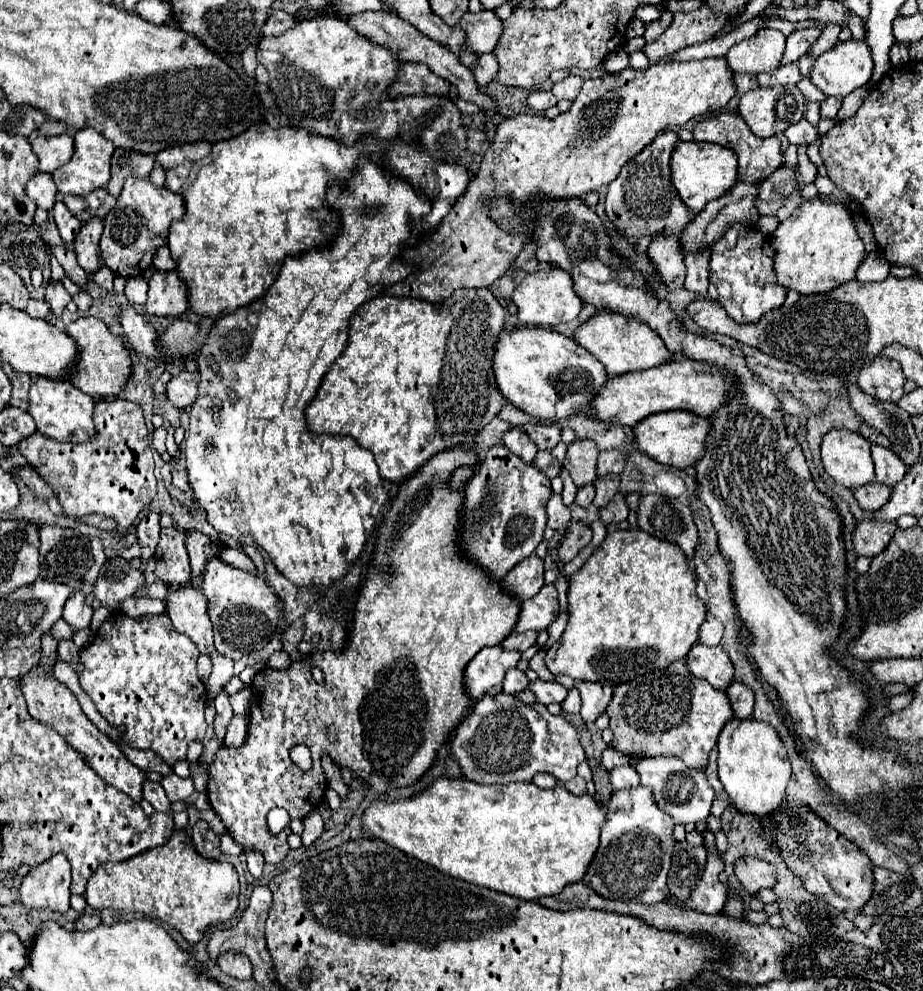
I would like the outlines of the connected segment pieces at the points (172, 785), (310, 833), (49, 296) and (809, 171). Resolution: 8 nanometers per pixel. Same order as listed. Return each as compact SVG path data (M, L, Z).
M173 773L167 775L167 777L163 777L161 785L163 785L163 789L167 791L167 797L169 797L171 803L175 803L175 801L185 801L185 799L195 791L191 777L189 777L189 779L181 779L181 777L173 775Z
M313 811L313 815L307 815L303 819L303 825L305 825L305 831L303 831L301 839L303 839L303 845L307 847L307 845L311 845L321 835L321 831L325 829L325 823L321 819L321 813Z
M49 283L47 289L45 289L45 301L49 303L51 313L55 317L61 317L67 303L71 301L71 295L65 291L65 287L61 283Z
M799 146L798 169L796 171L797 189L803 188L806 184L813 183L817 176L817 167L809 160L806 154L807 147Z

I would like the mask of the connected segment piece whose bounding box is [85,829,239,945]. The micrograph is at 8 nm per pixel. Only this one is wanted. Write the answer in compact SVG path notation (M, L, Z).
M173 831L171 839L121 863L103 863L87 881L87 905L127 913L145 913L175 927L191 945L199 943L209 927L227 923L237 913L239 879L227 861L201 857L187 831Z

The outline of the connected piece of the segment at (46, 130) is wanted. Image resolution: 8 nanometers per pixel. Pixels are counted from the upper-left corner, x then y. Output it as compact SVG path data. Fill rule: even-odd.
M47 119L47 121L37 129L39 135L59 135L59 133L65 133L65 131L67 131L67 127L65 127L63 123L59 123L59 121L53 121L53 119Z

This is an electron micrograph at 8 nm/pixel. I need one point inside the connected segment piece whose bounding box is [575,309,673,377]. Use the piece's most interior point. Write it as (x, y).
(621, 343)

